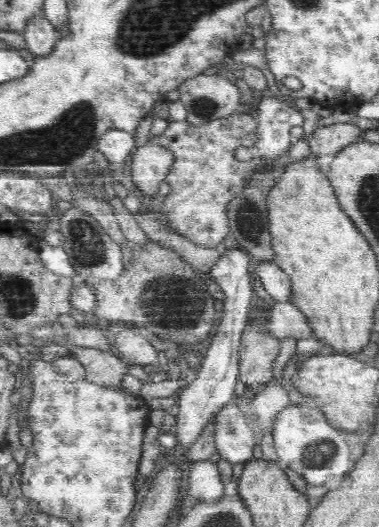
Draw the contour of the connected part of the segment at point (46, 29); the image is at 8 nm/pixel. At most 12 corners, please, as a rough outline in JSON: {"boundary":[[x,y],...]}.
{"boundary":[[33,17],[22,35],[26,54],[47,56],[61,40],[46,17]]}

